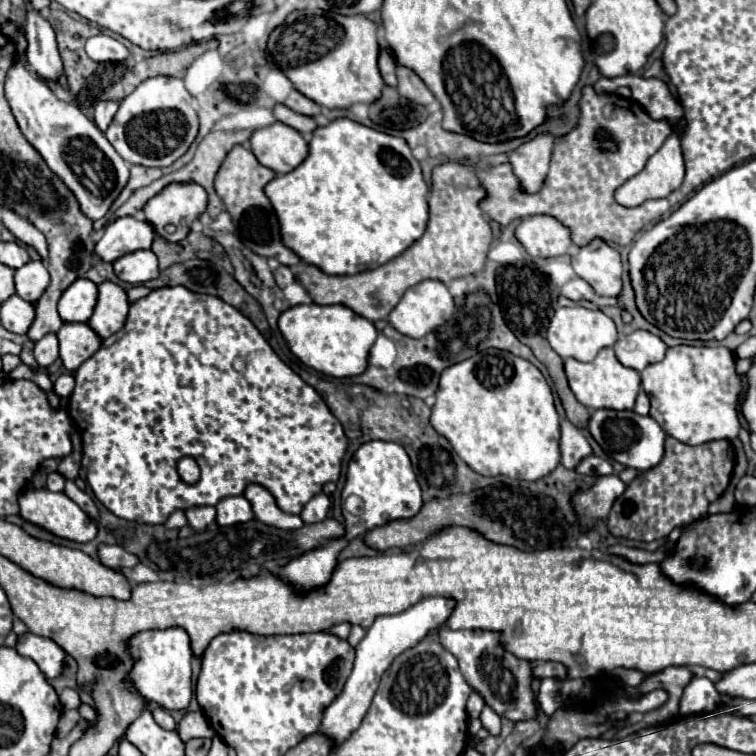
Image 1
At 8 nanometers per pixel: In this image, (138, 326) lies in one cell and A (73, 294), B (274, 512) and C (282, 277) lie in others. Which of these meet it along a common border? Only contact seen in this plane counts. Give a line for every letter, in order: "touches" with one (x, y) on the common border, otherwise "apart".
A: apart
B: touches (272, 496)
C: apart

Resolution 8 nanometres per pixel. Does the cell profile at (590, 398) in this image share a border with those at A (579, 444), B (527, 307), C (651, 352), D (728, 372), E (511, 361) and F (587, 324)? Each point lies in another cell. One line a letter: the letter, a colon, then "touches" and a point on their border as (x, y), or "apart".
A: apart
B: touches (572, 390)
C: touches (622, 363)
D: touches (640, 380)
E: apart
F: touches (589, 360)

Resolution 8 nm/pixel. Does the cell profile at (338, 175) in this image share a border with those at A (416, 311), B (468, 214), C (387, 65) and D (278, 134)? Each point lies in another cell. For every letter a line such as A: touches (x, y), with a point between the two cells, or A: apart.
A: apart
B: touches (385, 262)
C: apart
D: touches (300, 163)

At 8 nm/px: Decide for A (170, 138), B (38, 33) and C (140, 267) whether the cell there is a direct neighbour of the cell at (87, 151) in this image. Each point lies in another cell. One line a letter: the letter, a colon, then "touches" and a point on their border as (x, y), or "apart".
A: touches (116, 150)
B: touches (31, 71)
C: apart

